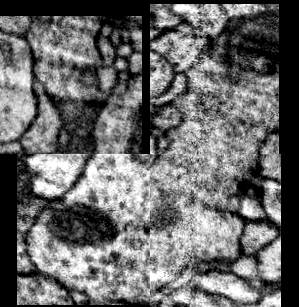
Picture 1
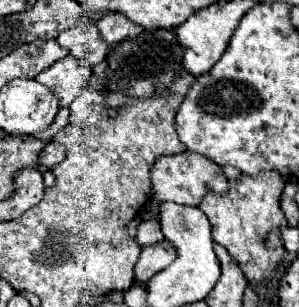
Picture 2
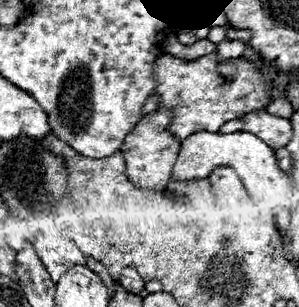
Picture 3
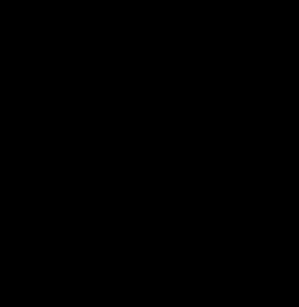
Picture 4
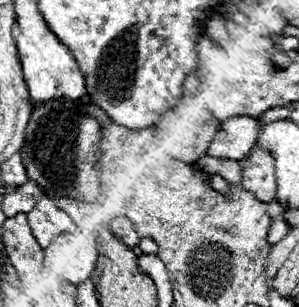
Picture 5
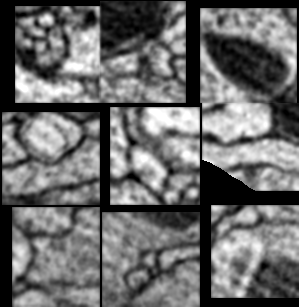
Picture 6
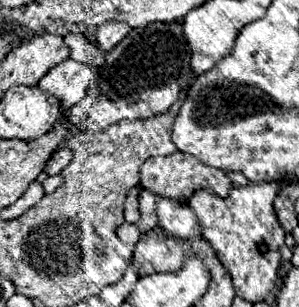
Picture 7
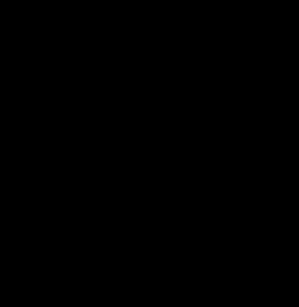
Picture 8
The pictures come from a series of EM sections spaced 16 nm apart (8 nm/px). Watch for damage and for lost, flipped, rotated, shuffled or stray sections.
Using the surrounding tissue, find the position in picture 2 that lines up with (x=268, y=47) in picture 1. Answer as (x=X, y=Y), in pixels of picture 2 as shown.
(x=147, y=67)

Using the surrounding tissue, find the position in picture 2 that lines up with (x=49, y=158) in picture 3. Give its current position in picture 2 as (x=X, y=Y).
(x=167, y=81)

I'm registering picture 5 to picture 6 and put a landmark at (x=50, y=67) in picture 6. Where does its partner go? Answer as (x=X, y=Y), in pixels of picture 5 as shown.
(x=209, y=34)

